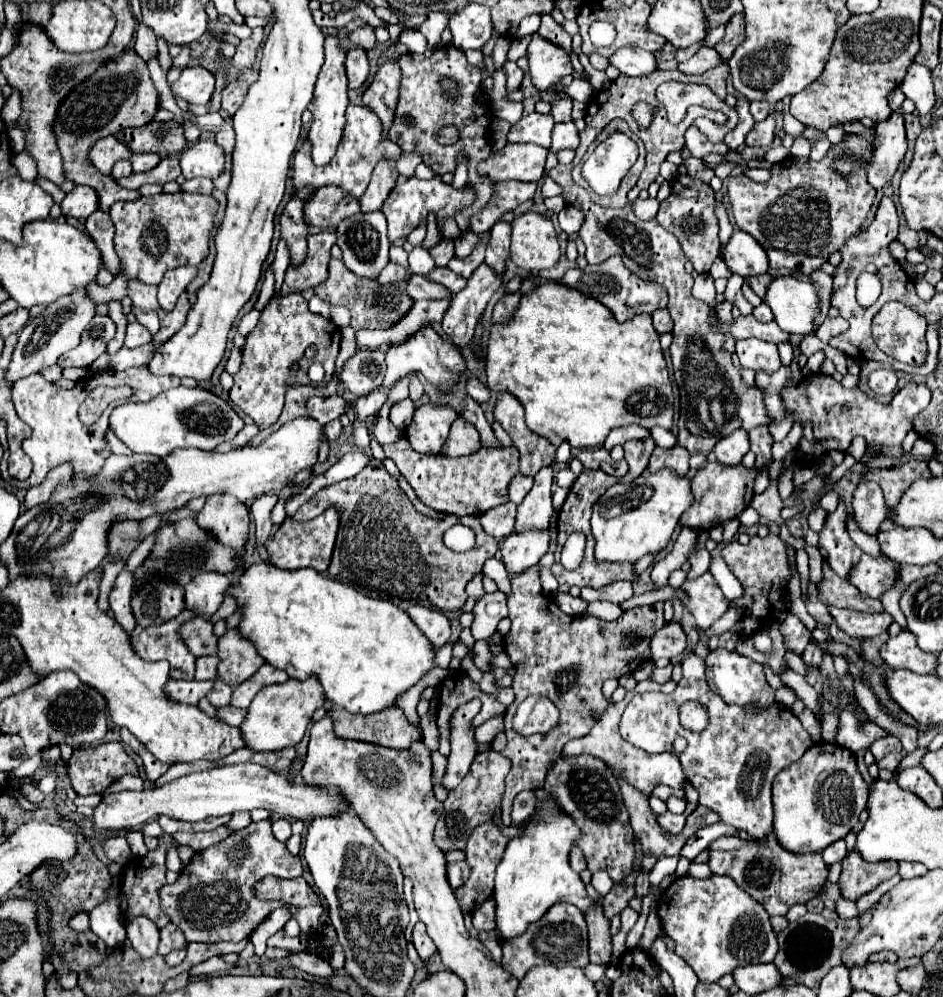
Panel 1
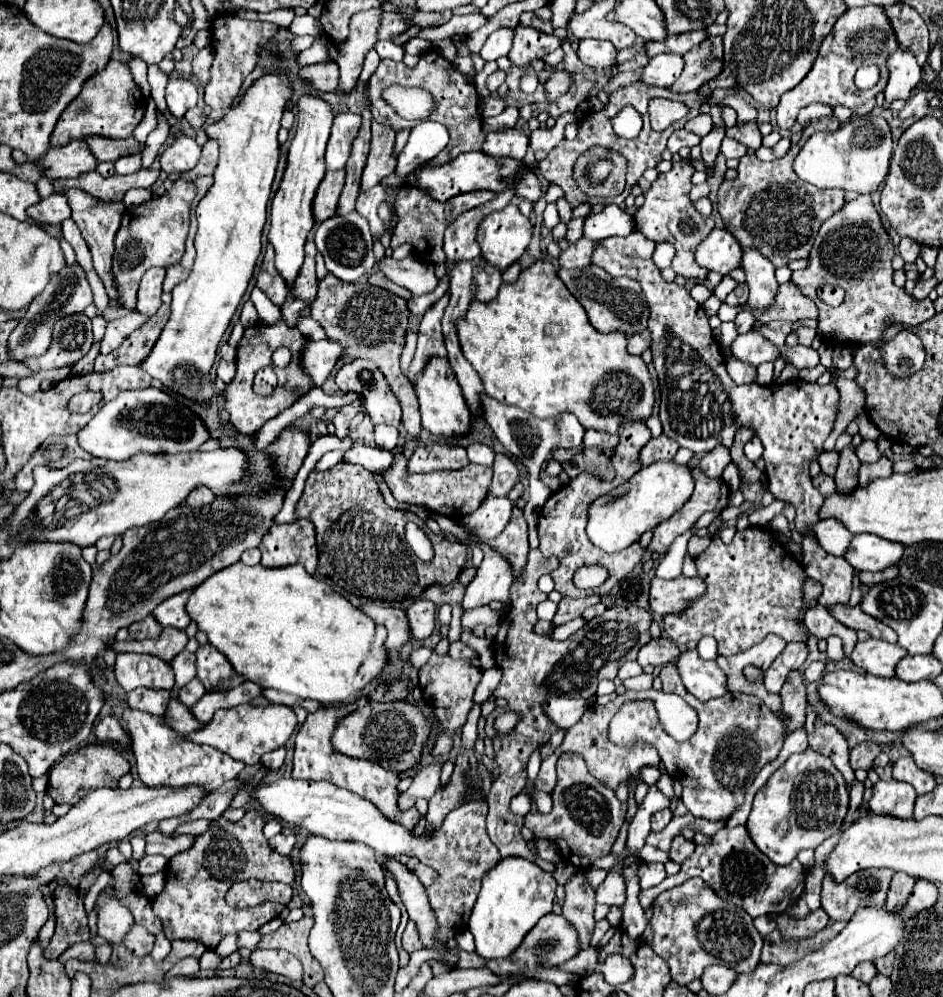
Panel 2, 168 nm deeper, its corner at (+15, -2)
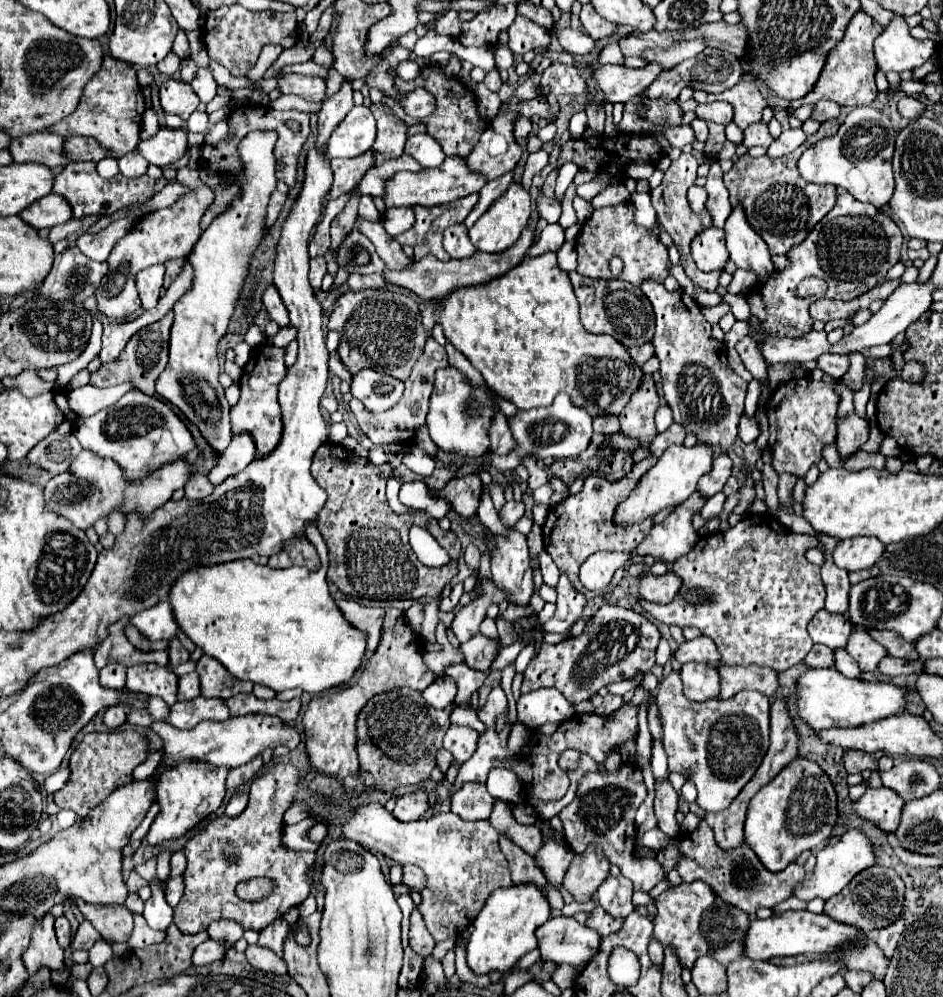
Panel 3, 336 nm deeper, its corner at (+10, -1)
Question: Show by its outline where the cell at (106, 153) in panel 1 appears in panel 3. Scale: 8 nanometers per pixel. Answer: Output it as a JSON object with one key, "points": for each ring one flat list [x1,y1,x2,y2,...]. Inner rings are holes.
{"points":[[42,132,42,134,28,134,22,138,14,138,10,144,10,154,14,162,38,162,48,166,50,170,68,166,68,158,64,152,66,138,58,136,54,132]]}

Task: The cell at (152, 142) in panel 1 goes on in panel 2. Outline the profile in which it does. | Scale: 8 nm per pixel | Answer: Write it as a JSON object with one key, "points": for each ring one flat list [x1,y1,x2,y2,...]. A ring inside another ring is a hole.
{"points":[[87,135,87,137,83,137,83,141,89,145,89,149,97,161,117,161,119,157,141,151,141,145,137,145,137,141,133,137,129,137,125,141,123,139,115,141,115,139,105,139,99,135]]}

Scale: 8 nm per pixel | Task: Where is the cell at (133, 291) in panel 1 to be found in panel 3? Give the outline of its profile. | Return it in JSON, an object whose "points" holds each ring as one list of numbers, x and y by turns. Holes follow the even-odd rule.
{"points":[[104,58,102,70,94,74,94,78,86,84,80,104,76,112,58,122,52,132,78,132,80,136,92,136,100,142,100,146,108,146,114,152,114,158,124,156,126,152,138,146,140,122,146,110,146,102,142,96,142,88,136,80,134,66,126,66,124,62,114,62,112,58]]}

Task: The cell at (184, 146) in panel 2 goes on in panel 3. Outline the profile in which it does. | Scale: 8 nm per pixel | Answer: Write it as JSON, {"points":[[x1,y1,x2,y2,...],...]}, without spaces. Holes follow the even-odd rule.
{"points":[[162,126,156,136,140,142,138,150,142,152,142,156,150,164,164,168,164,166,178,162,186,154,188,138,186,138,186,132,182,128,172,130,172,128]]}

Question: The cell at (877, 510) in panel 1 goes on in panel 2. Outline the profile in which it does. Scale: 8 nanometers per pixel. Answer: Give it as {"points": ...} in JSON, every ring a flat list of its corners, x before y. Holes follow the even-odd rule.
{"points":[[847,445,839,451,839,465,835,473,835,485,839,491,851,491,857,485,857,467,859,459,855,455,855,447]]}

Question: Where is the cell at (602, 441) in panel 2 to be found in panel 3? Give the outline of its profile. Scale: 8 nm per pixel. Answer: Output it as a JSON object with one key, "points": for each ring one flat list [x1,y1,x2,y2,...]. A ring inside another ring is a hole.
{"points":[[598,416,598,418,594,418,594,432,606,434,606,436,620,432,618,416]]}

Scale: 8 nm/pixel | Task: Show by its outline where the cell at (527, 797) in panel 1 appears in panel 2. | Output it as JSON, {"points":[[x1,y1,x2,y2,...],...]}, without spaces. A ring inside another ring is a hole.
{"points":[[521,793,521,795,517,795,517,799,513,799,511,807,513,807,513,813,527,815,531,811,531,797,525,795,525,793]]}

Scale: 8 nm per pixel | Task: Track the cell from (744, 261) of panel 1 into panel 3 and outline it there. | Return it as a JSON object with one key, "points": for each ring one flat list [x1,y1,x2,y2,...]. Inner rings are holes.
{"points":[[706,228,702,230,690,244,692,258,696,266,704,272,712,270,724,270,730,254,726,250,726,236,722,228]]}

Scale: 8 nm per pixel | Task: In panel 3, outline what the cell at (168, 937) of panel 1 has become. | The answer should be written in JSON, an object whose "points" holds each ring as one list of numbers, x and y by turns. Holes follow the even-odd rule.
{"points":[[72,898,72,900,76,900,76,906,84,914,84,918,88,918,92,922,92,926,98,930,98,934,102,938,112,940,112,942,128,942,130,940,134,922,132,922,132,912,128,908,96,906,96,904,82,902,78,898]]}

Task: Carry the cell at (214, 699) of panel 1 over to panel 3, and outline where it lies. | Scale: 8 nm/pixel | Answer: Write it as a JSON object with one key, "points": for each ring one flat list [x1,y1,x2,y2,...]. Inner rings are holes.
{"points":[[196,672,180,676,178,682,178,700,192,700,200,696,200,678]]}

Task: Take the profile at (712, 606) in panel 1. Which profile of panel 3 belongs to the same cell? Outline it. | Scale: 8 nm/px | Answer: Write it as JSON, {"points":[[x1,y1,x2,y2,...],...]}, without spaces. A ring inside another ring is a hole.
{"points":[[672,570,664,576,646,574,640,584,640,596,654,604,666,604,670,602,670,598,674,598,674,594,678,594,680,588,682,588,682,578,676,578]]}

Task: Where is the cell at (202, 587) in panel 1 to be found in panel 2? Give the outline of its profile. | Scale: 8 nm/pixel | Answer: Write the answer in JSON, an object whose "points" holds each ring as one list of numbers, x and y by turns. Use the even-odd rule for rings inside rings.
{"points":[[189,591,177,593,169,599,165,599,155,611,153,617,161,627,175,627,175,629,185,629,189,625,189,615,185,615,185,603,187,603]]}

